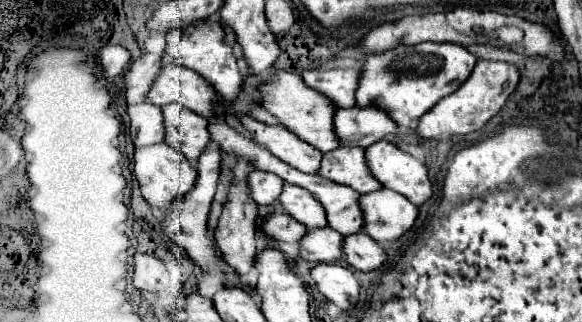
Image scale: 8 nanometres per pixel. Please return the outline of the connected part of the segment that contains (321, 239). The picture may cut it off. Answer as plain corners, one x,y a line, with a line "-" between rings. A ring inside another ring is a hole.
332,228
308,232
302,238
302,258
314,262
336,262
342,258
342,240
344,236

